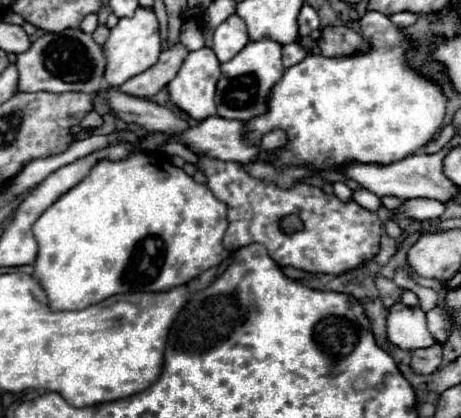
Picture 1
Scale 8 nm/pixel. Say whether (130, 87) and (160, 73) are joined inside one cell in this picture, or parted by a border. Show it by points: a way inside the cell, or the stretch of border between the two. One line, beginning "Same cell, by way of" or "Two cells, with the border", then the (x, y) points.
Same cell, by way of (145, 79)

